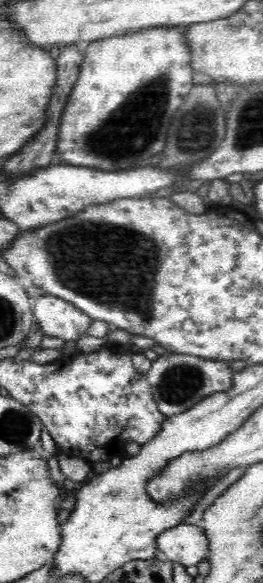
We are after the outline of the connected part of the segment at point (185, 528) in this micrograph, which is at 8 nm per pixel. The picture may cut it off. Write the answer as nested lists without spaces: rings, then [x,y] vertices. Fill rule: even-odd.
[[[179,523],[165,530],[156,538],[157,549],[167,555],[171,563],[198,566],[201,560],[207,560],[209,544],[203,527],[198,524]]]

